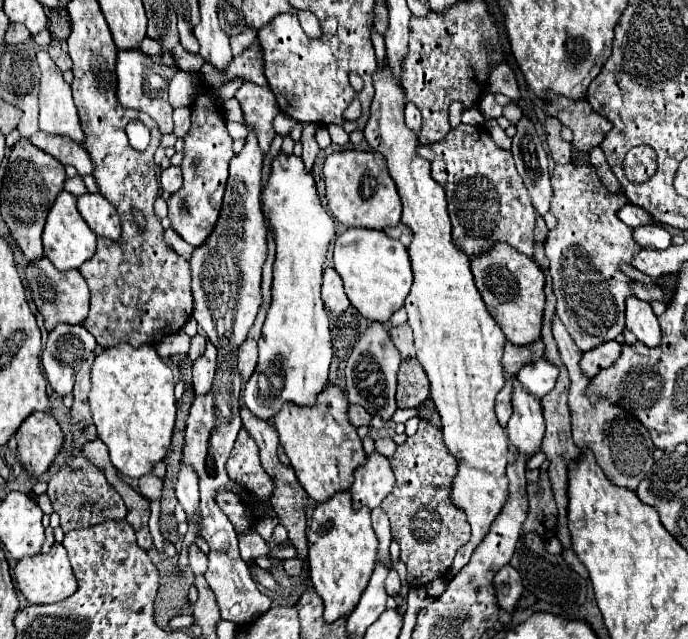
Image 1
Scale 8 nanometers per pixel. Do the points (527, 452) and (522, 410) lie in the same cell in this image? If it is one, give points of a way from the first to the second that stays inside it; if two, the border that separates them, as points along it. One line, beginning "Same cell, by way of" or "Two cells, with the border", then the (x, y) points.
Same cell, by way of (527, 415)

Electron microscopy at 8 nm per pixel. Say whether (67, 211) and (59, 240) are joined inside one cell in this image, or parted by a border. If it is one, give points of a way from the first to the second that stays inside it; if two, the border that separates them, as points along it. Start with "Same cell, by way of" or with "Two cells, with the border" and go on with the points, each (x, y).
Same cell, by way of (56, 219)

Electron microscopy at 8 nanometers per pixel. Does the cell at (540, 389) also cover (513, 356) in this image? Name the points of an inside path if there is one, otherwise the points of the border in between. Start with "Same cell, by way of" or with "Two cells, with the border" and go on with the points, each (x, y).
Two cells, with the border (516, 376), (517, 373), (521, 370), (521, 367), (534, 363), (535, 361), (538, 361), (539, 359), (543, 358)

